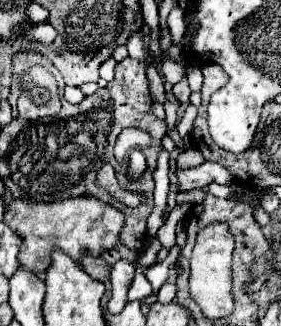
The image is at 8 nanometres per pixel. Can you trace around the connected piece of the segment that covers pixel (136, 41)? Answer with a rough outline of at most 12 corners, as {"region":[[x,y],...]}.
{"region":[[133,33],[126,46],[129,56],[148,59],[140,33]]}

